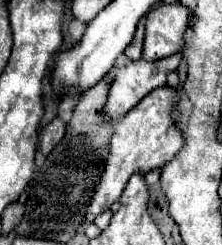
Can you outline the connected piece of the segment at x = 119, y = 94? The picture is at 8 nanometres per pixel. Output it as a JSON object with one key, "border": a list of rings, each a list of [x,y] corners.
{"border":[[[181,53],[171,55],[159,61],[127,59],[123,67],[117,67],[111,77],[111,87],[107,95],[107,103],[101,111],[103,119],[117,121],[129,109],[133,109],[147,93],[165,85],[165,77],[169,71],[175,71],[181,61]]]}

